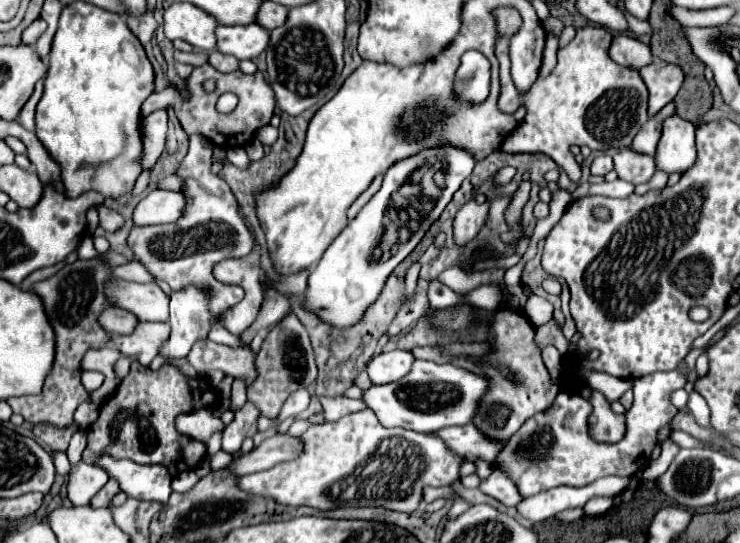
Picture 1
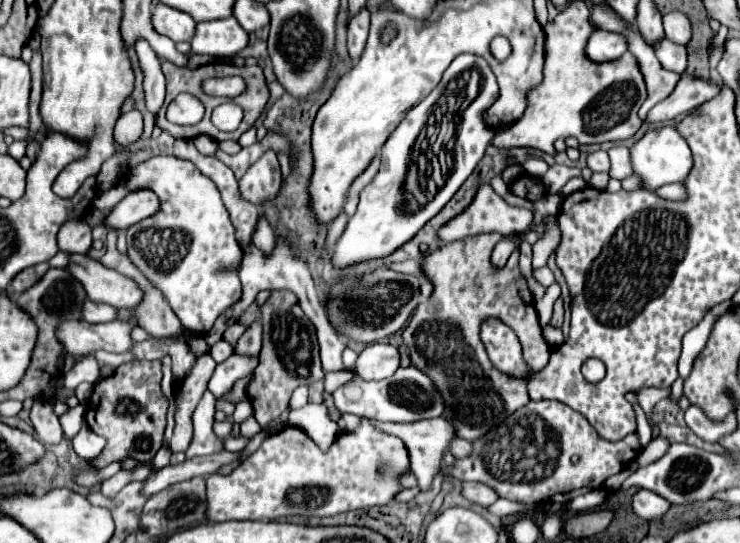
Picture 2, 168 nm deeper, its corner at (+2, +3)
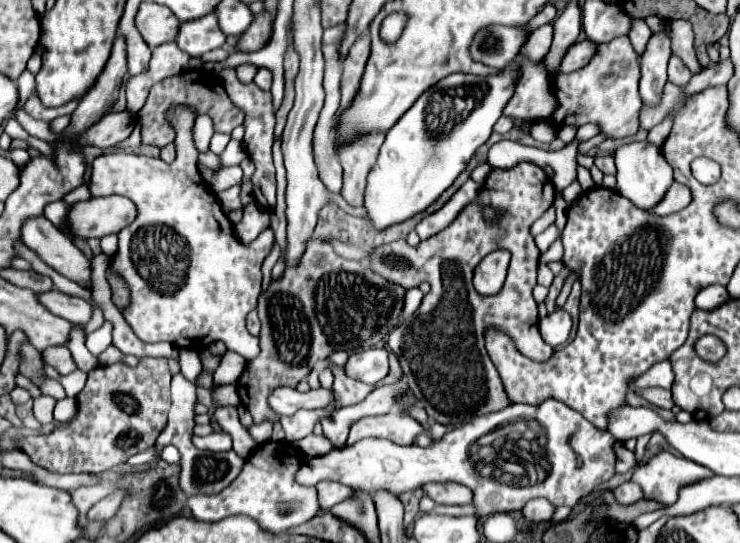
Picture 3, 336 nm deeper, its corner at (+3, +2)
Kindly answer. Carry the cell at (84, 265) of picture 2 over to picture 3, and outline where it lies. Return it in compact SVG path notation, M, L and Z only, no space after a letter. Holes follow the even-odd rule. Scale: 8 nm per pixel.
M37 218L37 222L25 222L23 242L61 276L77 282L87 290L93 288L91 260L47 218Z

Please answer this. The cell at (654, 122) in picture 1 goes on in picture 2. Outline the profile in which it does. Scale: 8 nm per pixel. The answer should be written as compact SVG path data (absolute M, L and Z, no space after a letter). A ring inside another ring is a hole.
M684 73L676 85L676 89L664 99L660 101L656 107L650 109L646 123L654 123L654 121L672 121L674 117L688 113L696 107L700 107L702 103L710 101L712 97L716 97L720 91L720 83L714 83L712 79L700 79L694 77L690 73Z

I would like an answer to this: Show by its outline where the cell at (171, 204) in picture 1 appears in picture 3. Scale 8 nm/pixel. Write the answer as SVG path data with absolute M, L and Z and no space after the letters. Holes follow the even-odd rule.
M105 196L91 198L87 202L77 202L71 208L69 222L75 238L103 238L107 234L117 234L137 218L137 206L125 196Z

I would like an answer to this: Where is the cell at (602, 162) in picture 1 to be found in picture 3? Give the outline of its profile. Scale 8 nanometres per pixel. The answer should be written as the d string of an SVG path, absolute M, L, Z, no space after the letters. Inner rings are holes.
M607 154L595 156L595 166L597 166L603 174L615 174L615 162L613 162L613 156L607 156Z

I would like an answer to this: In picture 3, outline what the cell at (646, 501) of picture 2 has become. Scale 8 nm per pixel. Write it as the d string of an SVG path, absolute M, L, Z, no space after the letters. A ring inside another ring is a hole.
M625 482L625 484L617 486L613 490L613 494L617 496L617 502L623 504L623 506L631 506L631 504L643 500L643 490L637 484L633 484L633 482Z

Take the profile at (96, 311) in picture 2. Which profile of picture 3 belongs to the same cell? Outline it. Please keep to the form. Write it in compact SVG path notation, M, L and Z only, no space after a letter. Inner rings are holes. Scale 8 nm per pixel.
M49 290L45 294L39 296L39 302L53 314L77 324L77 326L83 326L91 320L91 314L93 314L93 308L79 296L69 296L69 294L63 294L59 290Z

